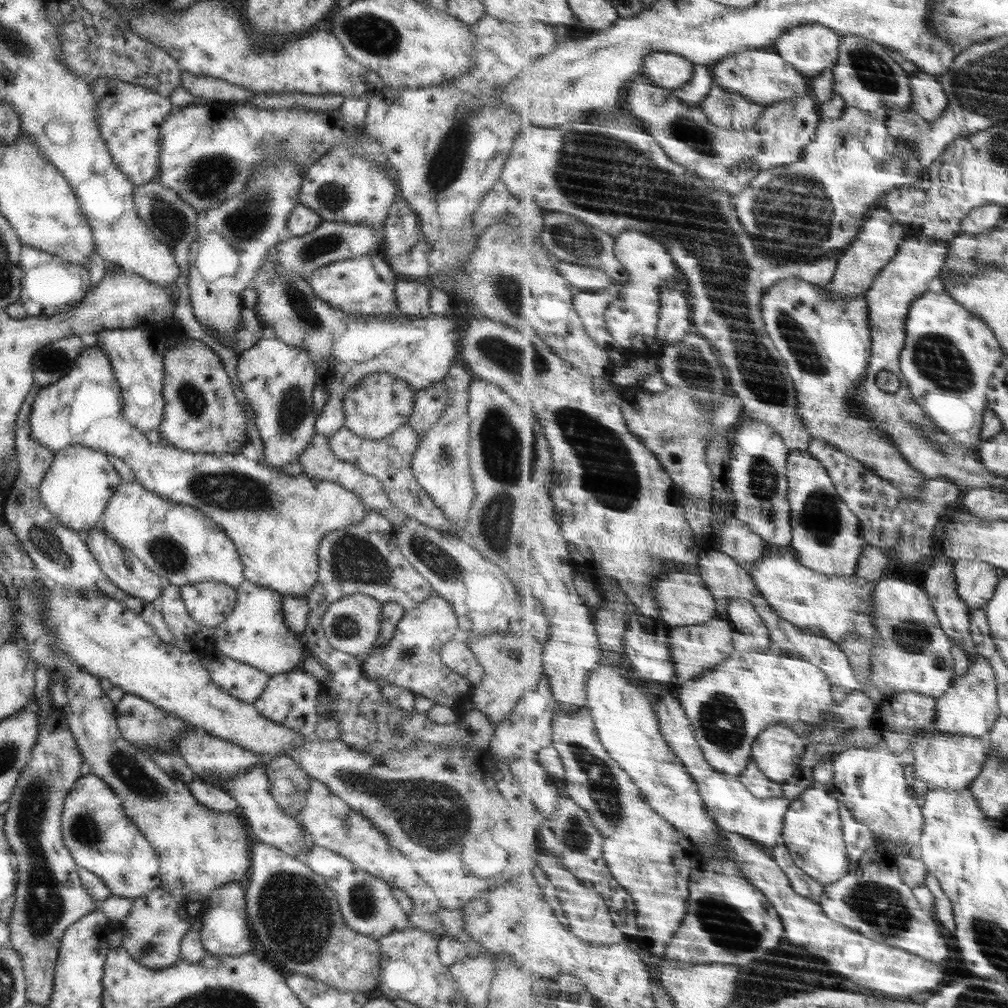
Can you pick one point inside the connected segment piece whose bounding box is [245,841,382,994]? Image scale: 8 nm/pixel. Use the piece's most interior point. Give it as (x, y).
(293, 911)

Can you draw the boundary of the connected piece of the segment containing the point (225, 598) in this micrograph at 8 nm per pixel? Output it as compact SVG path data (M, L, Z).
M210 580L179 587L190 617L206 627L217 627L234 610L236 588L226 583Z

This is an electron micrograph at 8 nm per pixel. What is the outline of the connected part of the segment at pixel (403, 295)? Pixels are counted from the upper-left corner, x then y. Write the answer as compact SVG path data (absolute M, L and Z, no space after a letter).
M397 279L396 303L402 314L412 317L428 316L430 313L430 289L416 280Z

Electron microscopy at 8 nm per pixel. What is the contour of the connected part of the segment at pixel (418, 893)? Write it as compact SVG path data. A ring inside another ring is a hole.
M312 777L309 780L310 789L306 791L306 803L304 803L298 818L304 826L304 830L312 837L312 842L316 846L323 846L344 855L356 867L384 879L392 887L402 889L413 901L413 914L409 918L410 926L442 937L443 929L435 916L435 912L440 907L440 902L430 885L424 882L415 871L412 861L402 855L400 849L394 845L390 846L386 835L370 819L348 806L338 795L332 793L324 783L312 779ZM347 816L350 821L348 829L344 827Z

